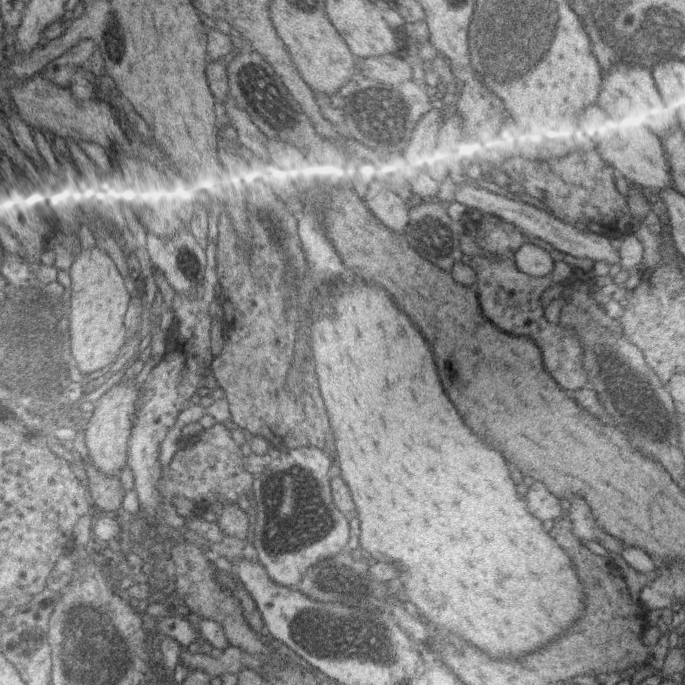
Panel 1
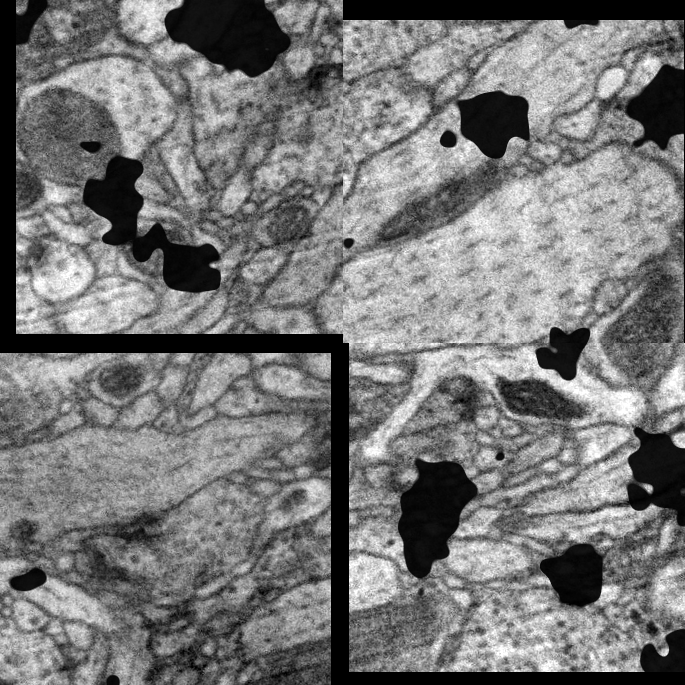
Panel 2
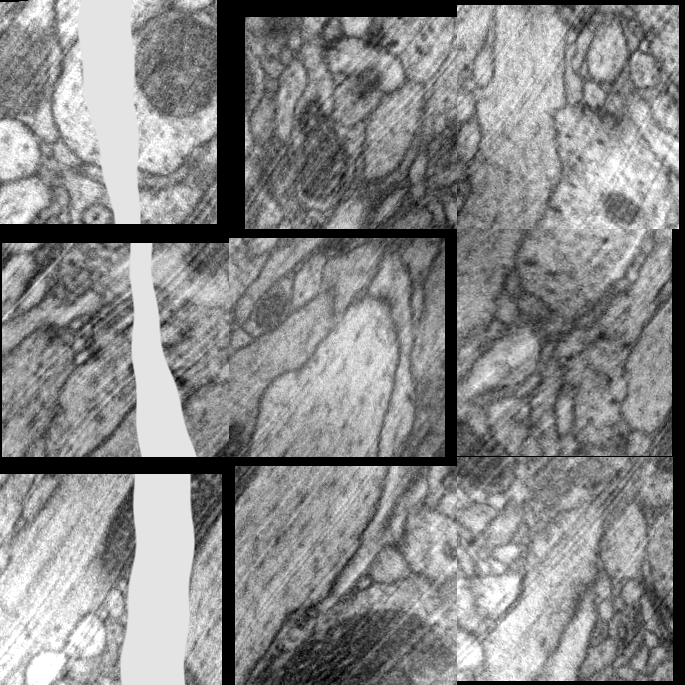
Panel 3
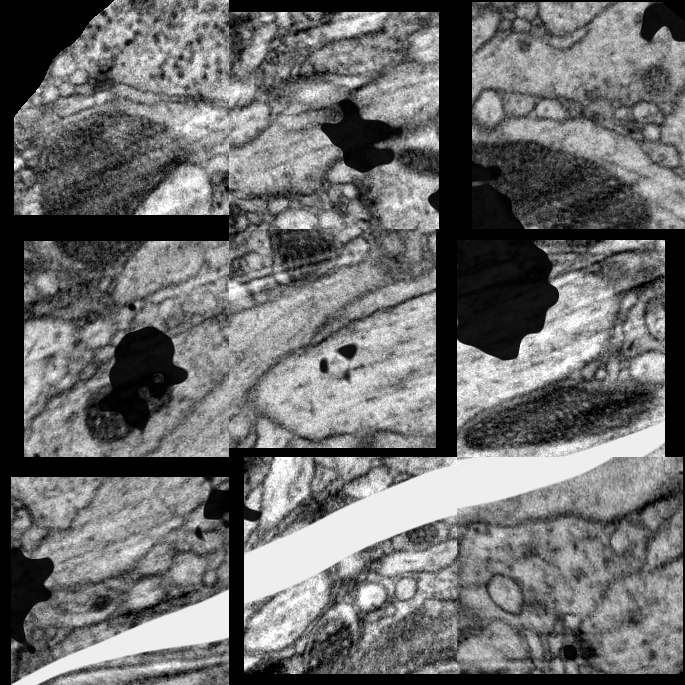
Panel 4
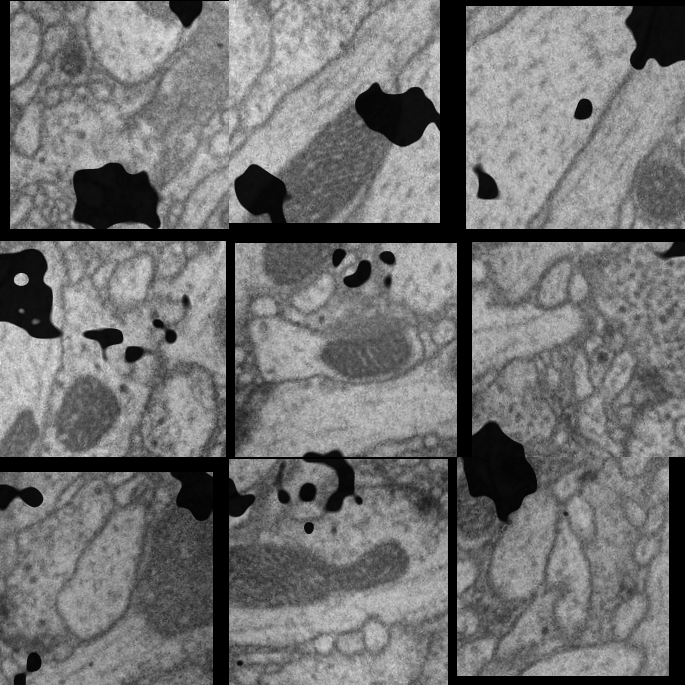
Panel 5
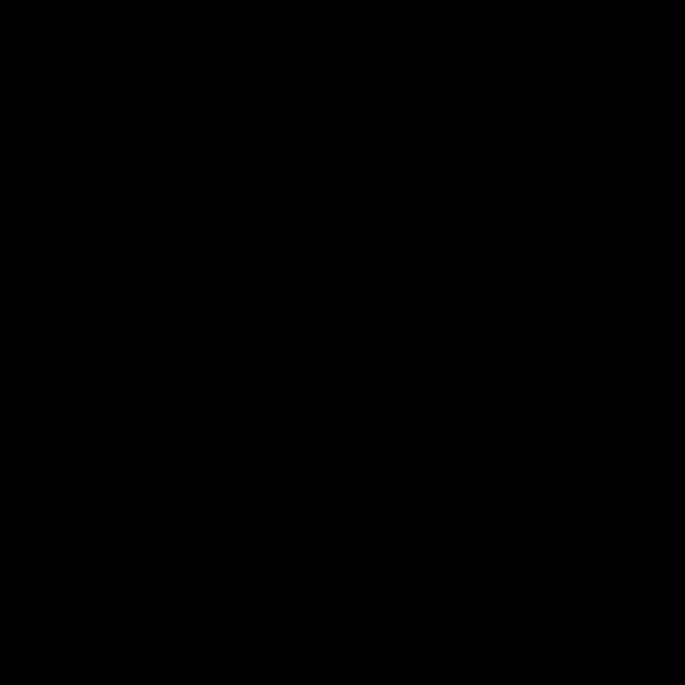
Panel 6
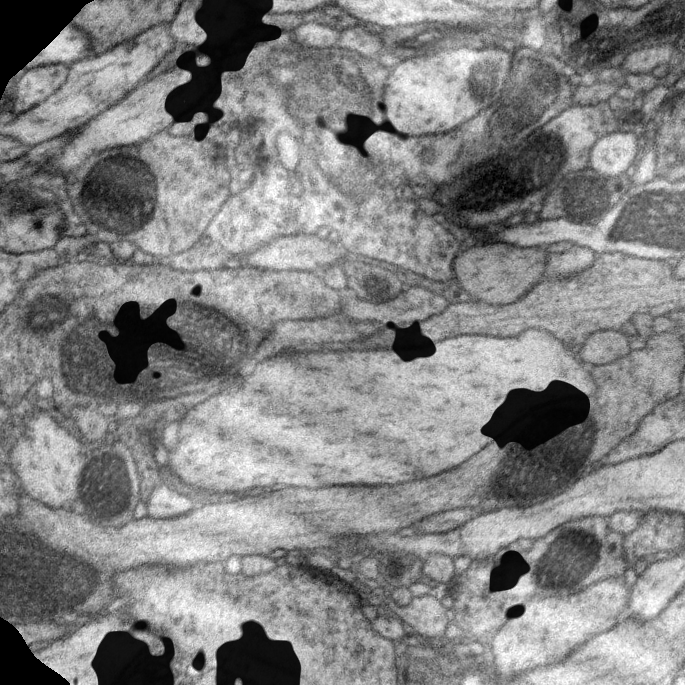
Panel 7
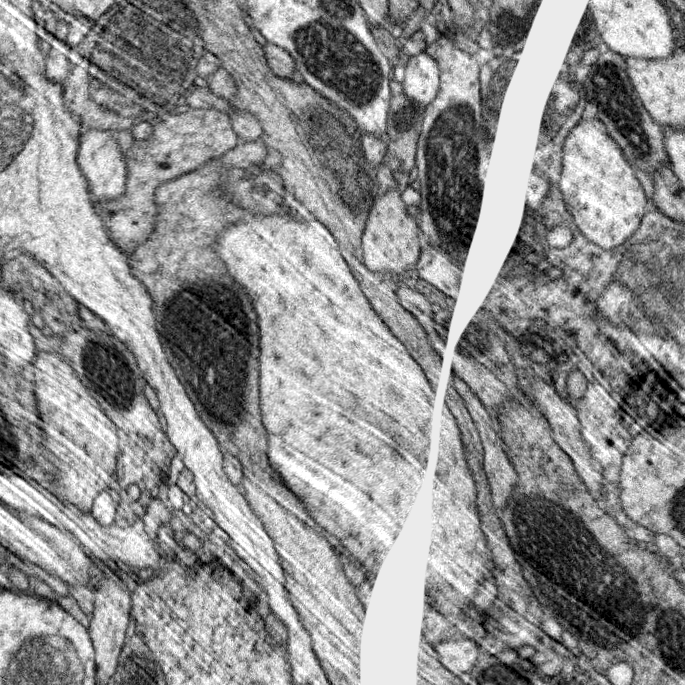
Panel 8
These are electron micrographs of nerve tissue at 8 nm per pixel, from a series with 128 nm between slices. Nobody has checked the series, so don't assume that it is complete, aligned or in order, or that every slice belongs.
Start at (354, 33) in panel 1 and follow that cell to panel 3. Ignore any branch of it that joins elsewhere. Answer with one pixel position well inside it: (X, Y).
(348, 56)

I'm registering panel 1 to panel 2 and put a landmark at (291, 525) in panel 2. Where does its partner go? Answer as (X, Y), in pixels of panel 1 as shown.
(175, 284)

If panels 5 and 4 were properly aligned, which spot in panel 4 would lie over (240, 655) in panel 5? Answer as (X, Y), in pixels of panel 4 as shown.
(628, 128)

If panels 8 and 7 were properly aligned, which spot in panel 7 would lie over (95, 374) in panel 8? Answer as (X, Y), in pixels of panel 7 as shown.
(572, 579)

